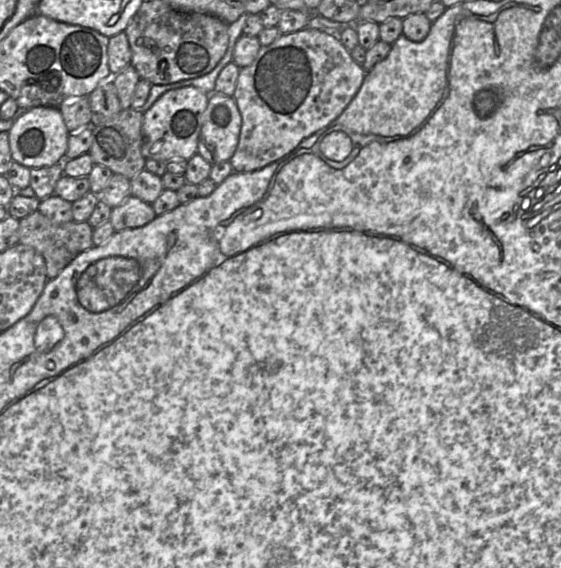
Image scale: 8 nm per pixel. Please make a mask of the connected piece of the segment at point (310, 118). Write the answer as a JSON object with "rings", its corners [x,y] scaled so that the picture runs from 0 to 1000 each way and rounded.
{"rings":[[[545,48],[501,60],[488,74],[465,81],[453,107],[428,120],[417,167],[430,202],[426,250],[410,280],[415,303],[449,303],[497,282],[540,246],[602,208],[642,157],[652,127],[626,100],[599,63]]]}

